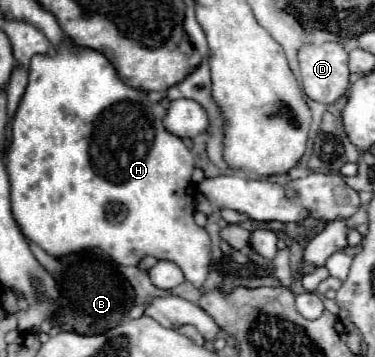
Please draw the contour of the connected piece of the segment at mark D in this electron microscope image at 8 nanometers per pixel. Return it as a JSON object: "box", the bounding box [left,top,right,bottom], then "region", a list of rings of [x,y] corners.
{"box":[297,44,349,104],"region":[[[303,44],[297,60],[303,90],[311,100],[333,104],[349,88],[347,52],[337,44]]]}

